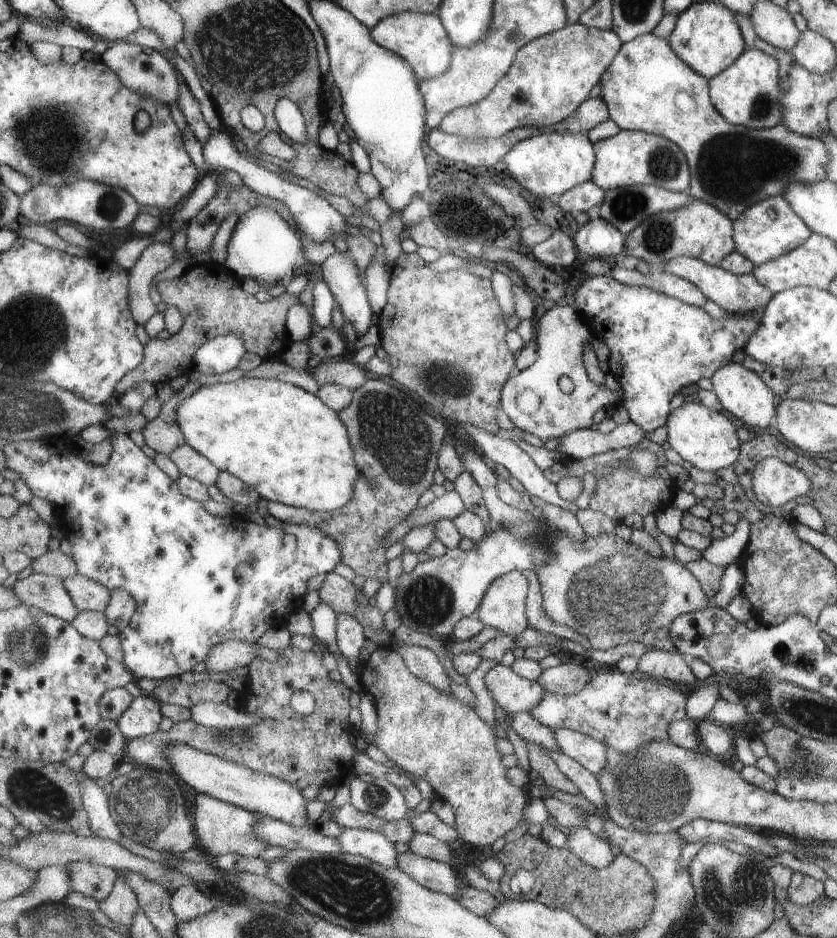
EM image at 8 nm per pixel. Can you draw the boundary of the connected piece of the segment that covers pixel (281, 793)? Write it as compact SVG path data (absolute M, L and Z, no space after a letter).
M187 744L169 746L165 756L169 758L169 764L173 766L173 773L198 793L208 793L218 800L235 804L252 812L259 812L263 814L263 817L281 820L293 826L310 826L309 808L307 808L310 800L303 797L301 789L287 780L281 780L265 772L251 770L247 766L202 752Z

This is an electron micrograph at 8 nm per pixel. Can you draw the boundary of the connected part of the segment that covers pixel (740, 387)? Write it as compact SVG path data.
M725 364L722 368L711 376L712 392L717 396L723 410L726 410L753 428L767 429L773 414L775 414L775 400L773 393L767 388L765 382L759 380L759 376L755 372L745 370L742 364Z

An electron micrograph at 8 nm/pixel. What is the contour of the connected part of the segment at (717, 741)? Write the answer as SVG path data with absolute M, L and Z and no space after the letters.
M705 719L697 721L697 736L704 750L711 752L720 758L726 757L733 751L733 740L735 732L725 728L723 725L705 722Z

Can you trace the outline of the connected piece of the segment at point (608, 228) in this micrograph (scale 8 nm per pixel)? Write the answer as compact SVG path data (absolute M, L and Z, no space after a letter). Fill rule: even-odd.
M595 218L576 233L577 249L591 259L611 259L622 253L624 235L605 218Z

